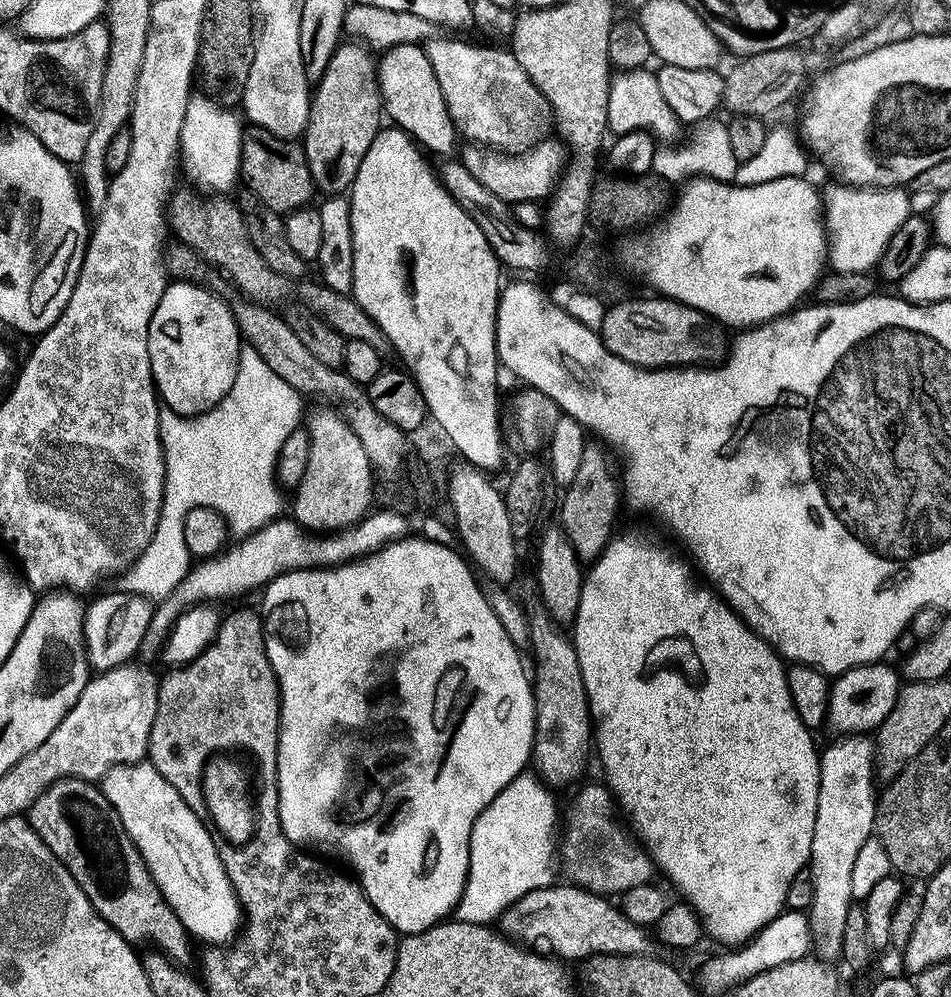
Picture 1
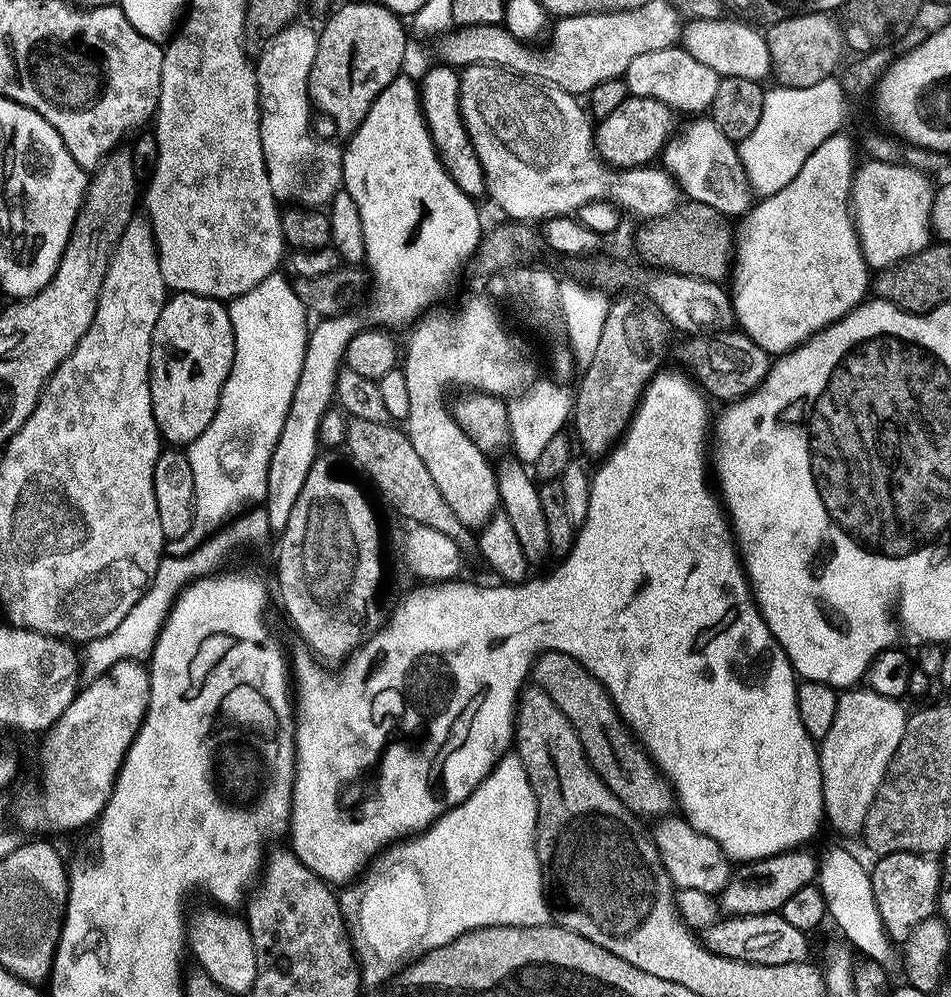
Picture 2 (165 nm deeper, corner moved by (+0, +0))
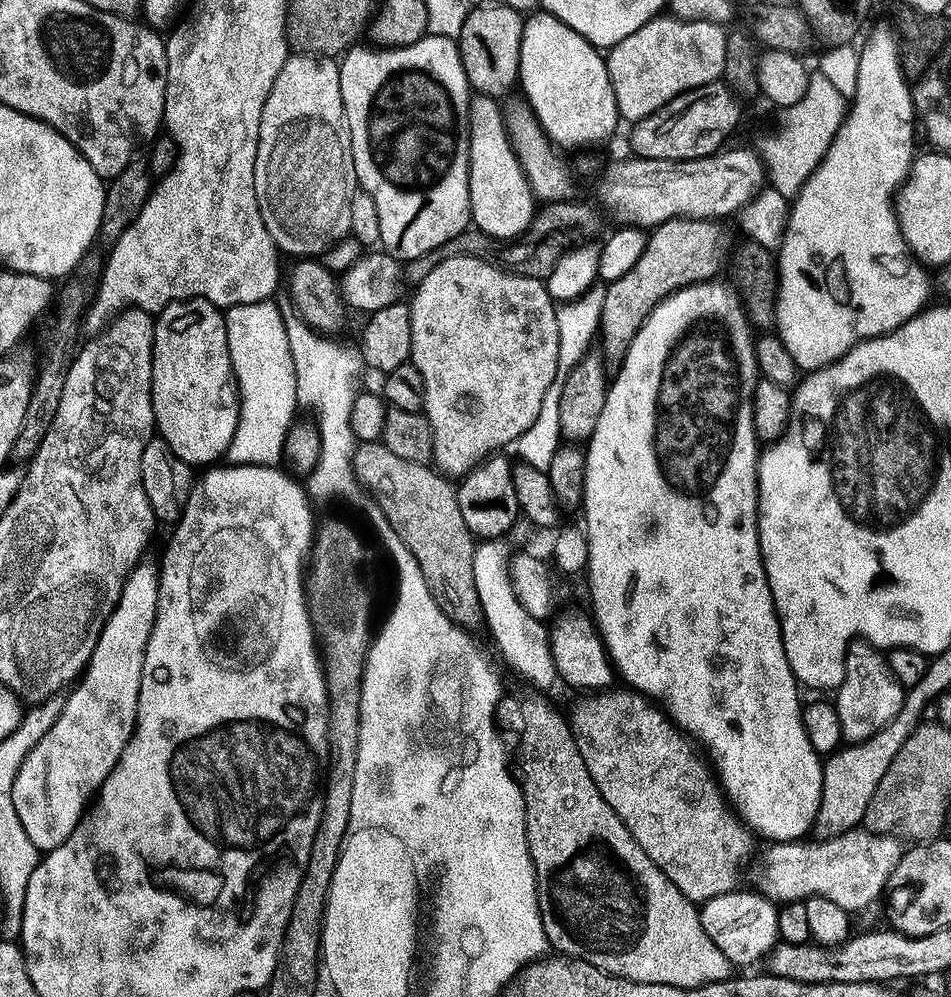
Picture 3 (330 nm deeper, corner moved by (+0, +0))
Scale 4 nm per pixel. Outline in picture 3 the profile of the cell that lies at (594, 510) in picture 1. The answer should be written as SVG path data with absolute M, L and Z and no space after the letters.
M679 216L657 224L647 233L645 249L638 262L604 288L598 344L600 342L602 355L609 365L619 365L624 359L634 334L638 334L642 322L652 313L659 300L666 299L679 288L698 284L701 280L711 280L719 273L716 271L723 266L728 251L729 256L733 251L732 232L720 224L723 223L716 218L695 220L689 216Z

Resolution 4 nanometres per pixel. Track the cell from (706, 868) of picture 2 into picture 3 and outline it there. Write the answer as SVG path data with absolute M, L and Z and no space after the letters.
M851 828L848 832L838 834L829 840L817 839L816 844L808 842L772 842L760 856L760 865L756 868L755 887L773 902L804 902L811 896L830 899L835 905L849 914L863 910L867 904L881 899L888 887L888 879L898 866L902 855L902 844L895 836L883 836L869 832L867 828Z

